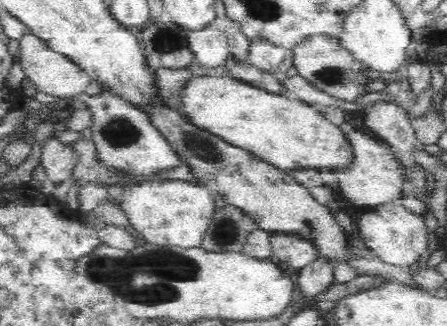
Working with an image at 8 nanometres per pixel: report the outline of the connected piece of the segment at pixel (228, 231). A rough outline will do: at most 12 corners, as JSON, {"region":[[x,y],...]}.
{"region":[[234,205],[214,207],[200,245],[215,253],[241,252],[259,229]]}

